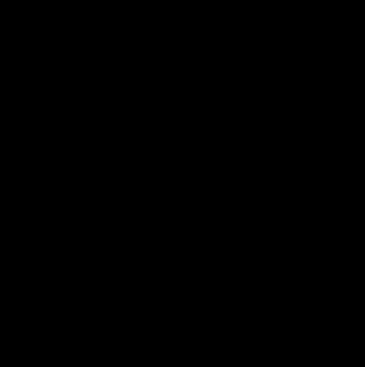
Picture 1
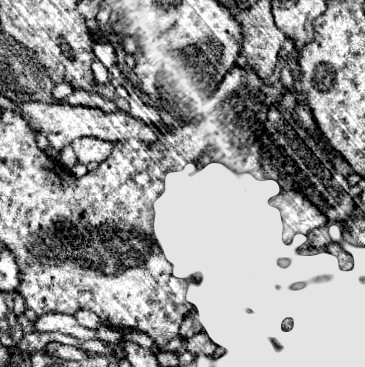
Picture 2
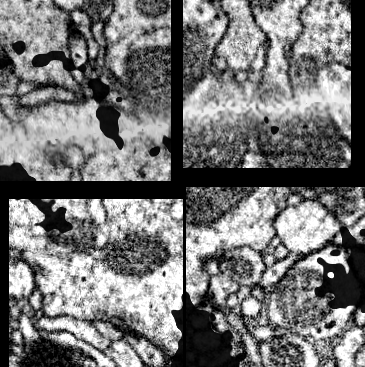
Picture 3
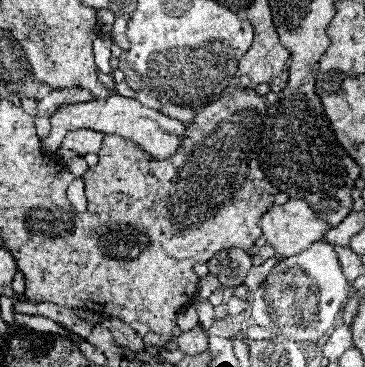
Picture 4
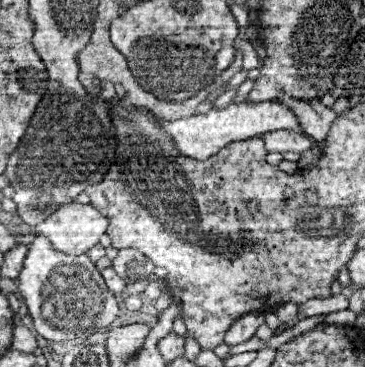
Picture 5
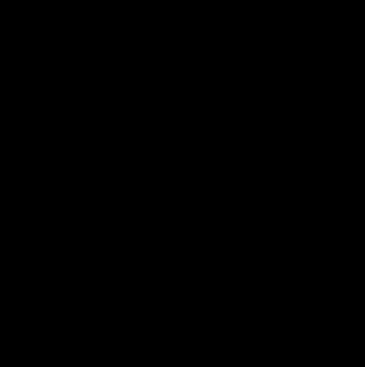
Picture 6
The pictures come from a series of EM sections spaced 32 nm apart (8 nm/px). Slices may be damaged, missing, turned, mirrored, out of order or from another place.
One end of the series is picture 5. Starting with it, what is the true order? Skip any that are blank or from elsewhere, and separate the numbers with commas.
5, 4, 3, 2

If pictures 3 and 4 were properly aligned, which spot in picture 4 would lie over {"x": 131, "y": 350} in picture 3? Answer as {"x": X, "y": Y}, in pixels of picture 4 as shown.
{"x": 112, "y": 337}

